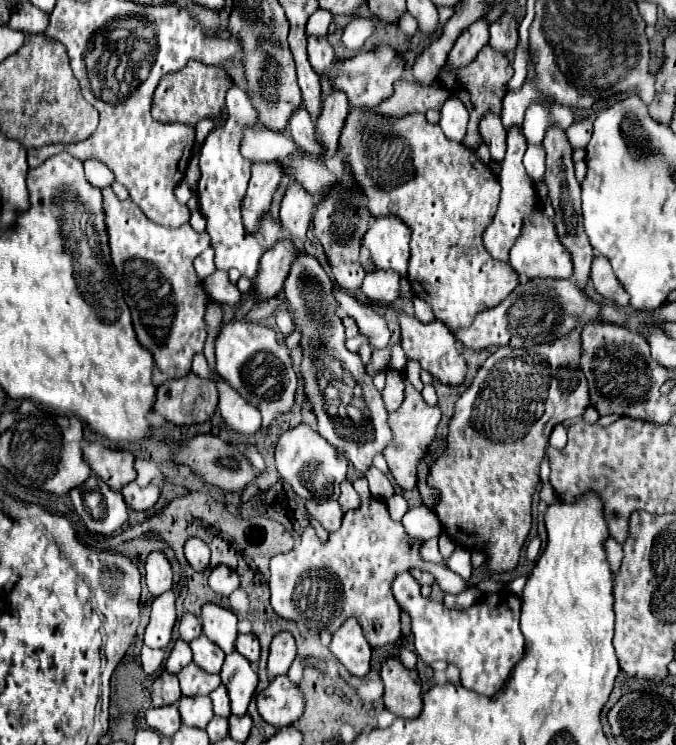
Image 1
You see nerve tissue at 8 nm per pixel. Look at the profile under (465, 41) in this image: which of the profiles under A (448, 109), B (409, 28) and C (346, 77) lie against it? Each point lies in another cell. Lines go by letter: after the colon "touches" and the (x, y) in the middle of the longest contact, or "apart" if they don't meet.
A: apart
B: apart
C: apart

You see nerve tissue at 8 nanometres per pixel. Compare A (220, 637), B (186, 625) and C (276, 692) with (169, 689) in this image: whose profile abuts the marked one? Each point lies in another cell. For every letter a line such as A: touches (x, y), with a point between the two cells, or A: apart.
A: apart
B: apart
C: apart

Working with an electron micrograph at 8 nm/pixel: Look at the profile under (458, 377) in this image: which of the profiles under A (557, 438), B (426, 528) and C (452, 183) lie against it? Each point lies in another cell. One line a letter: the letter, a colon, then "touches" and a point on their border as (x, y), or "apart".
A: apart
B: apart
C: touches (444, 324)

